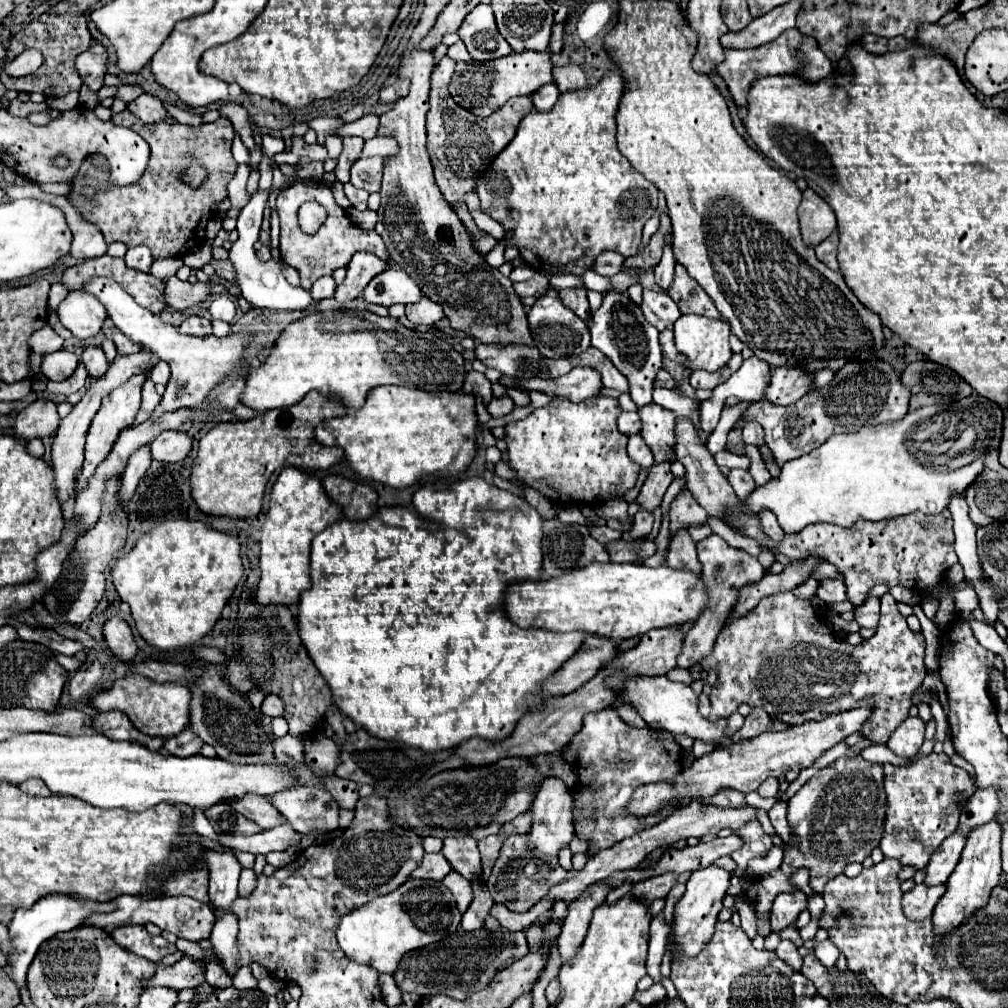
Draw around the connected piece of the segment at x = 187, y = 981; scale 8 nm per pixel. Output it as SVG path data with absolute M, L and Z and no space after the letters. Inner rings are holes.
M182 957L174 965L162 965L160 961L154 963L156 971L152 977L144 979L146 987L170 987L170 989L192 989L196 983L204 981L204 963L194 961L190 957Z

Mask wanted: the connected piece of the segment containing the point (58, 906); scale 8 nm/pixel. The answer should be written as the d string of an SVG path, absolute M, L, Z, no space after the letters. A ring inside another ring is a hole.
M48 895L46 899L40 899L32 909L16 909L14 917L8 923L8 933L10 933L10 951L6 955L6 965L4 971L8 973L8 977L14 981L14 985L18 989L24 989L26 985L26 973L28 967L38 951L38 947L54 937L60 931L70 931L74 927L78 927L82 923L82 917L90 915L90 913L106 913L112 911L114 905L108 903L84 903L82 899L70 899L66 895Z

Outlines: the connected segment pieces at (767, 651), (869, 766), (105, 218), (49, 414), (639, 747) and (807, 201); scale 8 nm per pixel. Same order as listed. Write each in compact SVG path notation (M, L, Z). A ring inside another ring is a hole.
M792 591L762 597L752 611L748 611L744 617L732 619L720 631L712 653L700 661L704 671L718 673L718 681L710 691L710 719L714 719L714 715L730 717L740 703L748 703L752 707L766 709L766 713L774 715L774 719L780 719L788 725L798 725L810 719L824 719L830 713L842 713L846 709L872 705L874 711L860 731L872 743L886 743L892 731L908 717L912 695L922 685L926 669L922 633L916 633L908 627L906 619L896 607L896 599L890 593L882 595L880 601L882 615L876 633L860 645L850 645L834 631L830 631L826 623L822 623L808 599L796 597Z
M860 755L856 757L840 757L834 763L830 763L828 767L822 767L814 773L812 779L808 779L802 789L788 801L788 819L790 819L790 827L794 827L794 833L800 837L798 847L786 847L784 849L784 861L780 865L780 869L776 869L770 875L764 877L754 877L750 879L750 889L748 889L748 897L750 901L754 901L756 905L756 915L758 915L758 935L766 937L770 933L770 923L764 919L764 913L770 911L772 901L778 893L784 891L794 891L794 887L790 887L788 879L794 873L794 869L798 867L806 867L810 871L810 887L814 891L822 891L822 887L836 875L840 875L844 871L846 863L852 861L864 861L874 847L878 847L882 833L884 833L884 813L886 813L886 793L882 787L882 765L876 763L868 763L864 761Z
M128 109L114 114L111 121L136 131L149 144L150 163L146 167L146 175L142 175L142 179L130 187L106 187L106 157L100 153L88 155L82 161L78 175L70 181L70 203L88 223L96 225L102 231L106 243L122 241L126 247L146 245L156 259L176 257L182 255L182 251L200 245L204 241L206 223L212 217L212 205L226 197L226 183L234 177L238 165L230 153L234 137L232 123L226 117L220 117L218 121L202 127L190 127L182 123L142 123ZM184 155L198 155L198 159L202 159L202 165L208 169L206 185L192 189L176 177L178 169L184 167ZM84 185L94 185L96 189L100 189L98 197L84 199L80 195L80 189Z
M38 399L30 403L26 409L22 409L14 423L16 439L20 441L32 441L32 439L44 439L50 437L60 425L60 415L56 411L56 405L46 399Z
M614 707L584 717L582 729L572 737L570 749L574 751L574 771L578 775L576 799L593 799L592 803L578 803L574 813L576 835L588 839L588 853L598 853L626 837L632 837L644 829L654 827L666 819L676 807L674 801L664 803L656 813L634 817L626 813L632 793L640 785L668 781L682 771L682 747L678 741L662 729L634 729L626 725Z
M806 189L802 193L798 217L802 223L802 237L810 245L818 245L822 239L826 239L836 229L834 211L812 189Z

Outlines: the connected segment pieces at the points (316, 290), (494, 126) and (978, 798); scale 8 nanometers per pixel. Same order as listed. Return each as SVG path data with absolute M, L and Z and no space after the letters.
M326 275L326 277L318 279L312 285L312 289L310 289L310 293L314 295L314 299L318 299L318 301L320 299L326 299L326 297L332 297L334 291L336 291L336 283L334 283L334 277L332 275Z
M444 55L440 63L436 63L430 79L430 111L426 115L426 133L428 143L426 151L430 155L436 183L444 195L444 199L450 203L450 207L458 207L460 201L464 201L466 193L476 189L476 183L480 175L486 171L486 167L496 159L496 155L512 141L516 127L524 115L528 115L534 105L530 97L512 97L502 109L498 109L490 117L476 117L464 107L460 107L454 97L448 91L450 79L454 75L456 61Z
M998 787L976 789L974 795L968 799L968 803L962 809L958 831L968 833L972 827L994 819L996 811L998 811L998 803L1000 803L998 801Z

